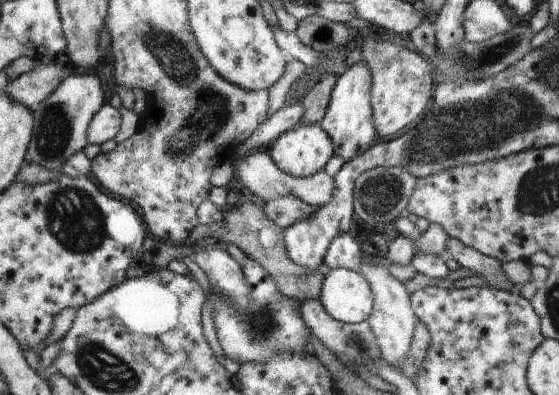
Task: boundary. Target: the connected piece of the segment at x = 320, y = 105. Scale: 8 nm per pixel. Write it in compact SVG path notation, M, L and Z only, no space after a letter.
M336 74L324 75L310 91L307 91L302 99L304 113L301 123L319 124L319 121L324 117L337 79Z

